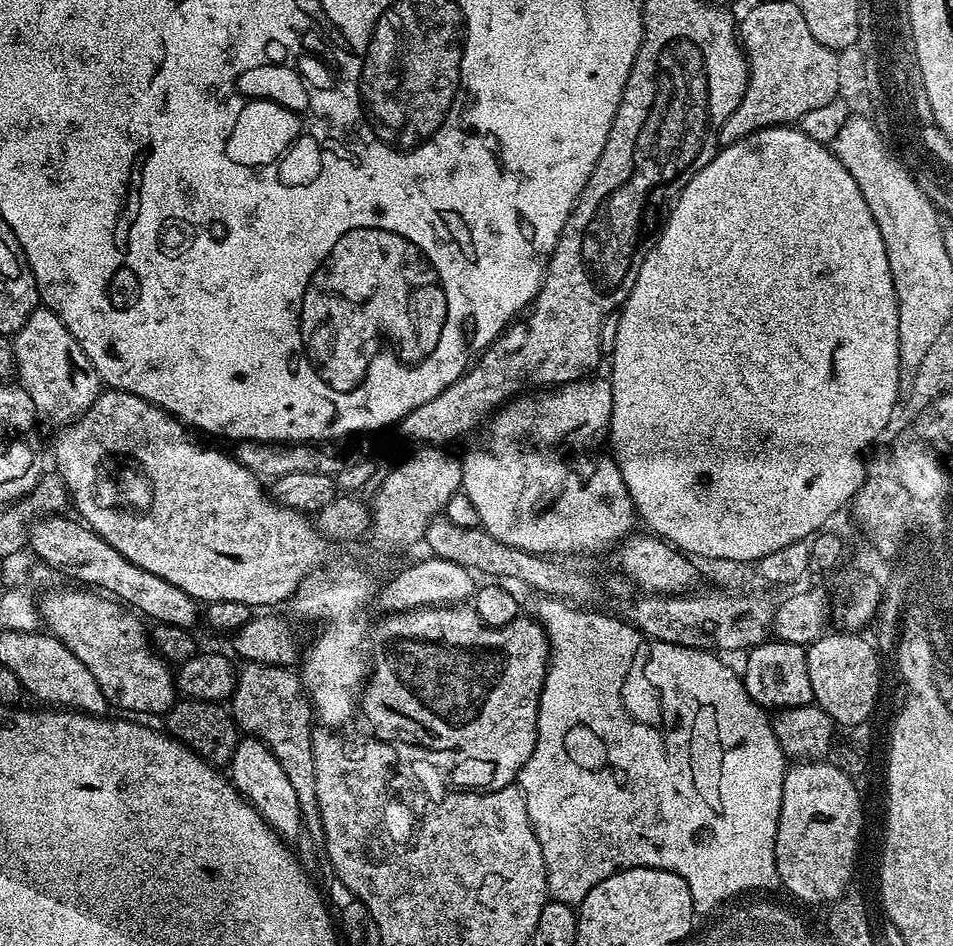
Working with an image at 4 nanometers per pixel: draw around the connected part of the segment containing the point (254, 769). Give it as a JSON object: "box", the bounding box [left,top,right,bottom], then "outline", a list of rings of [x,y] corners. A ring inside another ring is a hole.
{"box":[230,735,302,842],"outline":[[[245,735],[236,744],[230,765],[230,783],[258,810],[258,814],[276,831],[277,836],[292,842],[296,835],[301,835],[302,813],[298,794],[294,794],[290,778],[286,778],[282,766],[278,766],[278,758],[274,758],[271,750],[255,736]]]}

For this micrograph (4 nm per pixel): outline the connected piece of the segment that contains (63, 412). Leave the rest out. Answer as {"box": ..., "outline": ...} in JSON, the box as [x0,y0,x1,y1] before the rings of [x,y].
{"box":[12,306,102,422],"outline":[[[37,306],[26,318],[25,325],[12,340],[14,372],[20,376],[19,387],[28,395],[37,413],[48,420],[71,422],[93,404],[102,391],[100,375],[94,370],[90,358],[78,346],[74,334],[66,330],[62,318],[48,308]]]}

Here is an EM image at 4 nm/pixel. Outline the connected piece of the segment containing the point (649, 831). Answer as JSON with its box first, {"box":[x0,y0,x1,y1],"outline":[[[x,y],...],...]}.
{"box":[518,598,786,909],"outline":[[[540,598],[537,599],[537,601],[534,616],[548,636],[550,655],[548,657],[548,673],[544,679],[544,689],[540,695],[540,713],[538,714],[538,722],[536,723],[536,745],[532,751],[532,757],[522,766],[518,777],[518,787],[524,796],[526,810],[528,811],[528,817],[532,823],[534,834],[542,846],[542,858],[546,862],[549,897],[558,904],[579,906],[586,898],[586,894],[590,894],[590,890],[594,890],[594,886],[598,886],[598,882],[602,882],[606,878],[610,878],[615,872],[621,872],[627,868],[661,868],[662,870],[673,872],[682,878],[686,878],[686,882],[692,884],[692,893],[696,898],[700,899],[699,908],[702,909],[715,906],[716,900],[722,899],[729,890],[739,890],[742,886],[758,884],[761,880],[770,882],[772,880],[772,867],[776,865],[776,831],[778,830],[778,818],[780,817],[786,757],[782,746],[778,742],[778,738],[774,734],[769,717],[764,717],[763,714],[765,715],[765,713],[762,711],[761,705],[749,698],[748,691],[745,690],[743,679],[738,675],[737,669],[735,672],[734,669],[727,668],[727,666],[719,660],[719,658],[721,659],[719,655],[716,655],[717,657],[711,656],[711,651],[708,650],[683,648],[681,644],[661,644],[659,642],[653,642],[649,640],[648,637],[640,635],[631,624],[625,622],[623,619],[620,619],[621,621],[607,620],[604,616],[591,616],[588,610],[577,610],[575,607],[569,606],[565,601],[555,598]]]}

